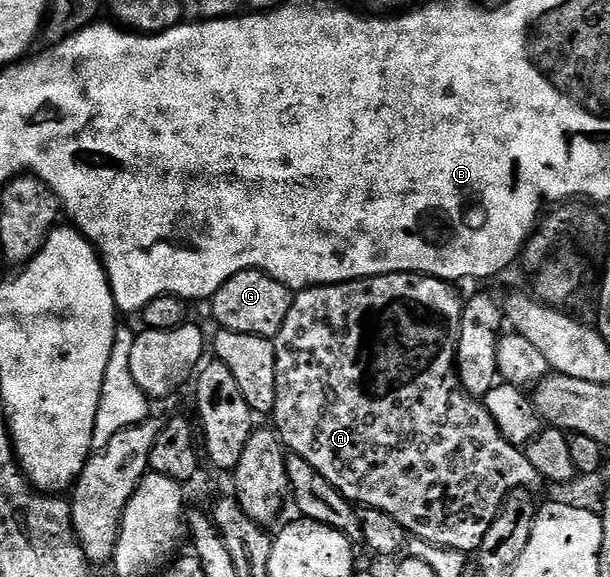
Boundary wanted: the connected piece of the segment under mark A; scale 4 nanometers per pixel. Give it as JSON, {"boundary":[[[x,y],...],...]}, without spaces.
{"boundary":[[[390,272],[384,276],[366,276],[363,280],[346,280],[344,284],[325,284],[314,288],[302,289],[292,299],[289,314],[285,318],[281,330],[273,338],[275,341],[275,357],[277,358],[277,398],[275,399],[275,411],[273,413],[273,419],[275,419],[273,428],[284,449],[291,451],[292,448],[307,463],[306,467],[310,471],[320,476],[325,482],[332,484],[345,499],[351,501],[352,505],[362,506],[363,508],[376,508],[385,514],[389,514],[403,527],[404,533],[410,534],[416,540],[423,540],[426,544],[435,544],[439,548],[452,548],[455,552],[470,554],[470,552],[474,553],[478,549],[481,538],[485,538],[485,530],[489,530],[489,526],[497,518],[499,509],[503,507],[508,496],[512,495],[516,490],[531,490],[527,488],[537,487],[538,484],[541,484],[541,477],[537,470],[533,470],[526,451],[511,445],[498,432],[498,426],[494,424],[484,405],[460,390],[459,381],[455,375],[454,363],[455,343],[459,341],[459,323],[461,322],[464,301],[462,299],[459,300],[458,294],[451,288],[454,287],[446,280],[438,280],[432,276],[420,276],[417,272]]]}

